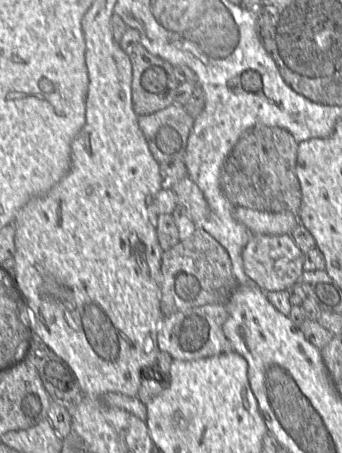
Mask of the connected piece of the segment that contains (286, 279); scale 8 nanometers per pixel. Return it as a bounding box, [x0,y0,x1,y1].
[242,234,304,292]

